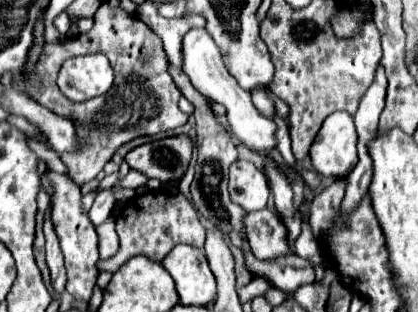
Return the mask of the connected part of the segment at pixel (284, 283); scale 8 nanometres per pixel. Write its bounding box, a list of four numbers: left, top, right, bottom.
[244,248,314,292]

